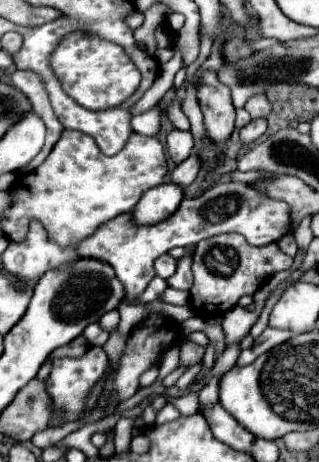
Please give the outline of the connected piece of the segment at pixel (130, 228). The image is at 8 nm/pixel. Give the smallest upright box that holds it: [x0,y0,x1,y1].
[77,181,289,301]

